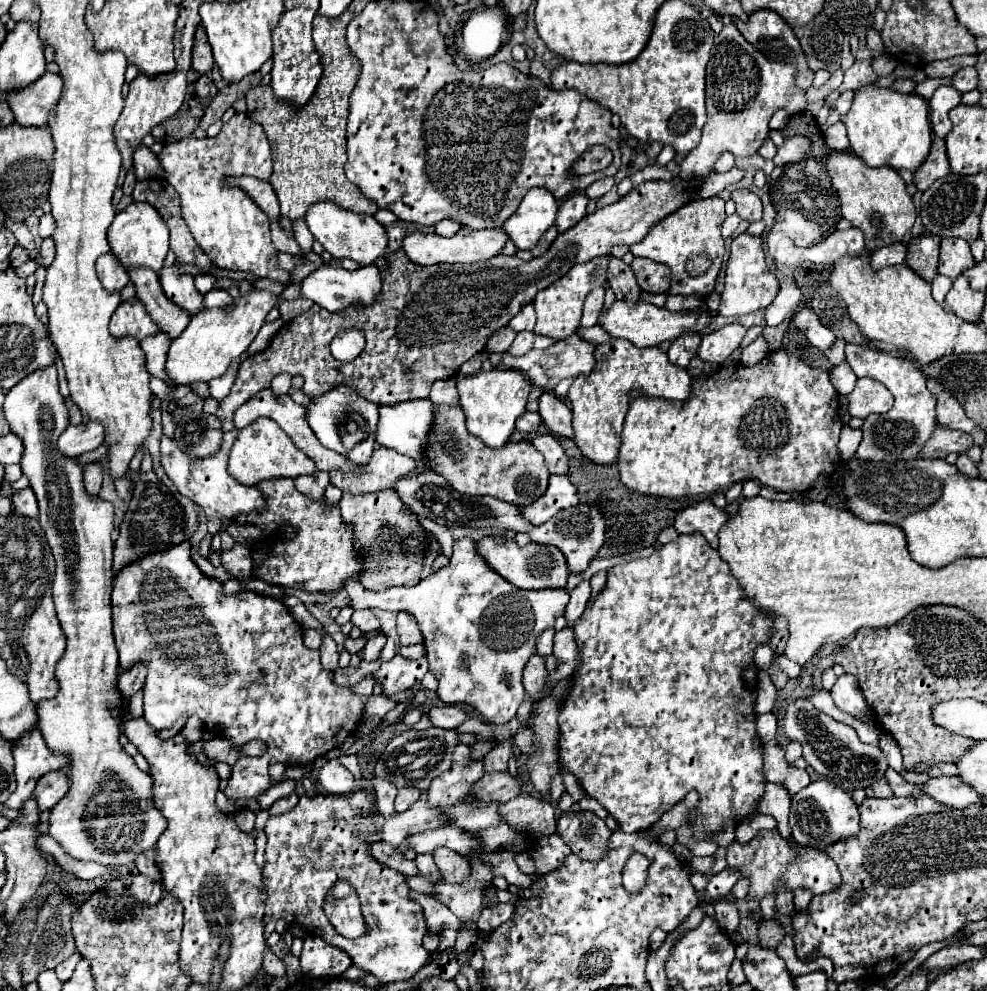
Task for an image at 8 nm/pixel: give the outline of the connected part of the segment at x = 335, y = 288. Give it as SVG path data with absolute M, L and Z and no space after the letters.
M322 266L316 272L312 272L302 284L300 284L300 298L308 298L316 302L318 306L326 308L328 312L344 310L350 304L370 304L378 296L378 290L382 286L380 270L376 266L364 266L356 272L348 272L344 268L336 266Z

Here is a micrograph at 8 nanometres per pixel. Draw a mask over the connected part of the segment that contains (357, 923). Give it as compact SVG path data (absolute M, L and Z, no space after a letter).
M338 880L330 888L324 900L324 912L338 934L346 938L358 938L366 934L358 896L348 881Z

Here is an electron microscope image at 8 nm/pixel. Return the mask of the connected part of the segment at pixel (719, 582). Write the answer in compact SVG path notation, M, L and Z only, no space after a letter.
M680 534L674 542L668 542L660 546L652 556L648 558L636 558L626 564L614 566L608 572L606 586L600 594L588 600L584 614L572 624L574 638L580 652L580 666L572 674L570 690L560 702L560 740L558 740L558 756L560 766L568 772L572 772L580 784L580 788L594 800L598 800L604 810L618 822L620 830L624 832L644 832L654 822L660 820L662 814L666 814L672 806L684 800L684 796L690 790L698 790L700 802L694 814L690 816L692 836L694 840L706 840L708 836L720 832L728 820L742 822L750 814L756 812L758 802L764 794L764 774L762 774L762 742L756 732L756 682L748 684L742 676L746 666L754 662L754 650L760 644L768 644L774 634L774 618L766 614L760 606L752 602L740 588L738 580L730 574L730 568L726 562L720 560L718 552L702 538L702 534Z

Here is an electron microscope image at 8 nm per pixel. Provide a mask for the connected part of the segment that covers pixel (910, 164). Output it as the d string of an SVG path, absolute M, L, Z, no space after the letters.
M874 82L854 92L848 114L842 116L848 128L850 150L868 166L890 166L894 170L916 170L930 152L932 128L928 120L928 104L918 94L902 94L890 88L880 88Z

